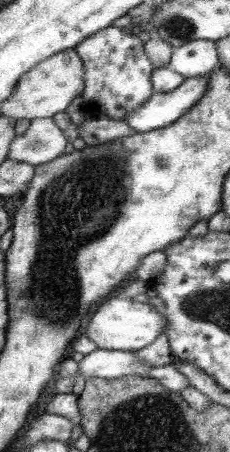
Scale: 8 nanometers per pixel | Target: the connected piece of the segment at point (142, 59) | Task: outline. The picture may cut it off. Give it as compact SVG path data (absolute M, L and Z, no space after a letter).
M108 26L95 31L75 48L84 66L82 104L87 111L123 121L128 112L139 108L154 93L151 73L154 66L143 50L144 37L127 34L120 27Z

